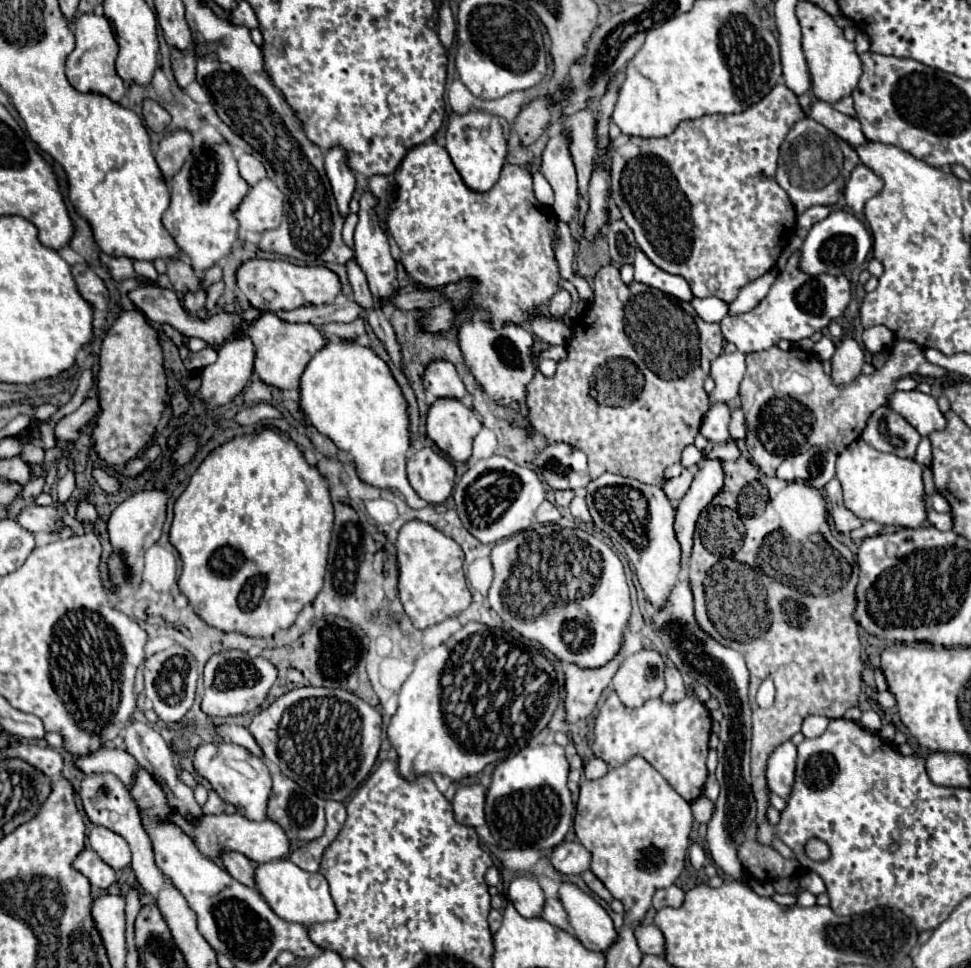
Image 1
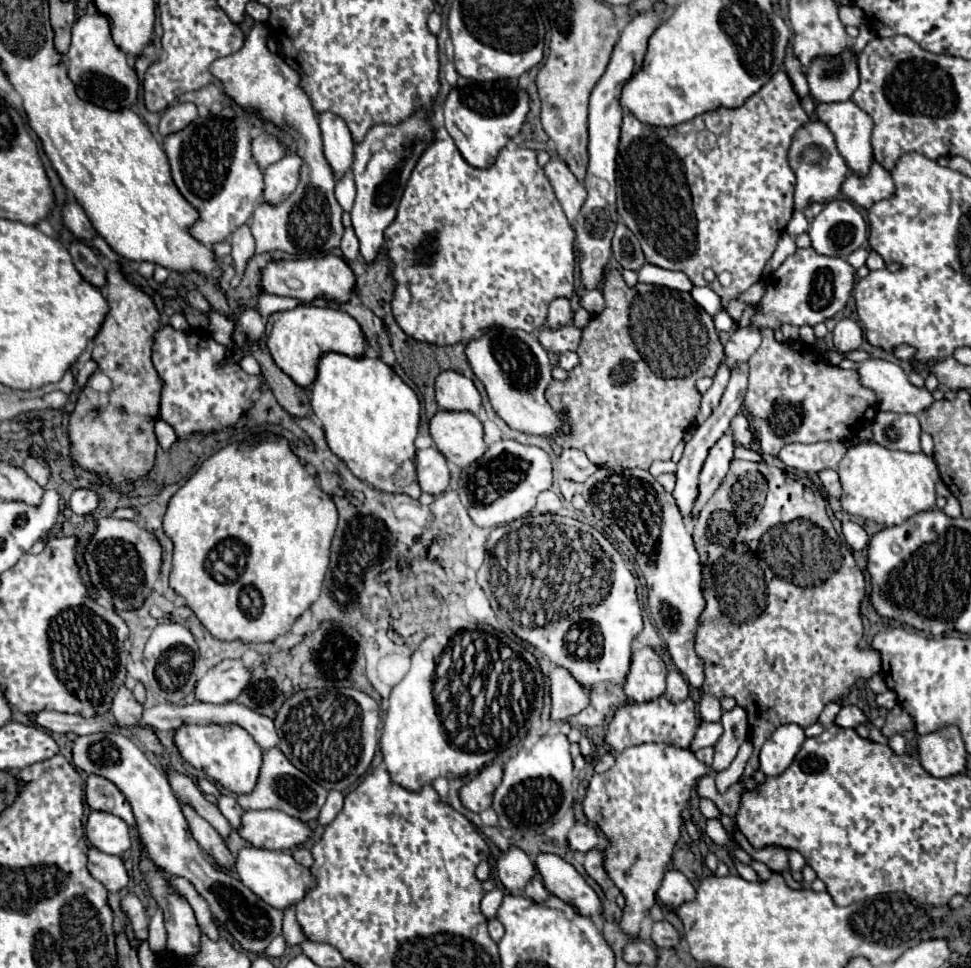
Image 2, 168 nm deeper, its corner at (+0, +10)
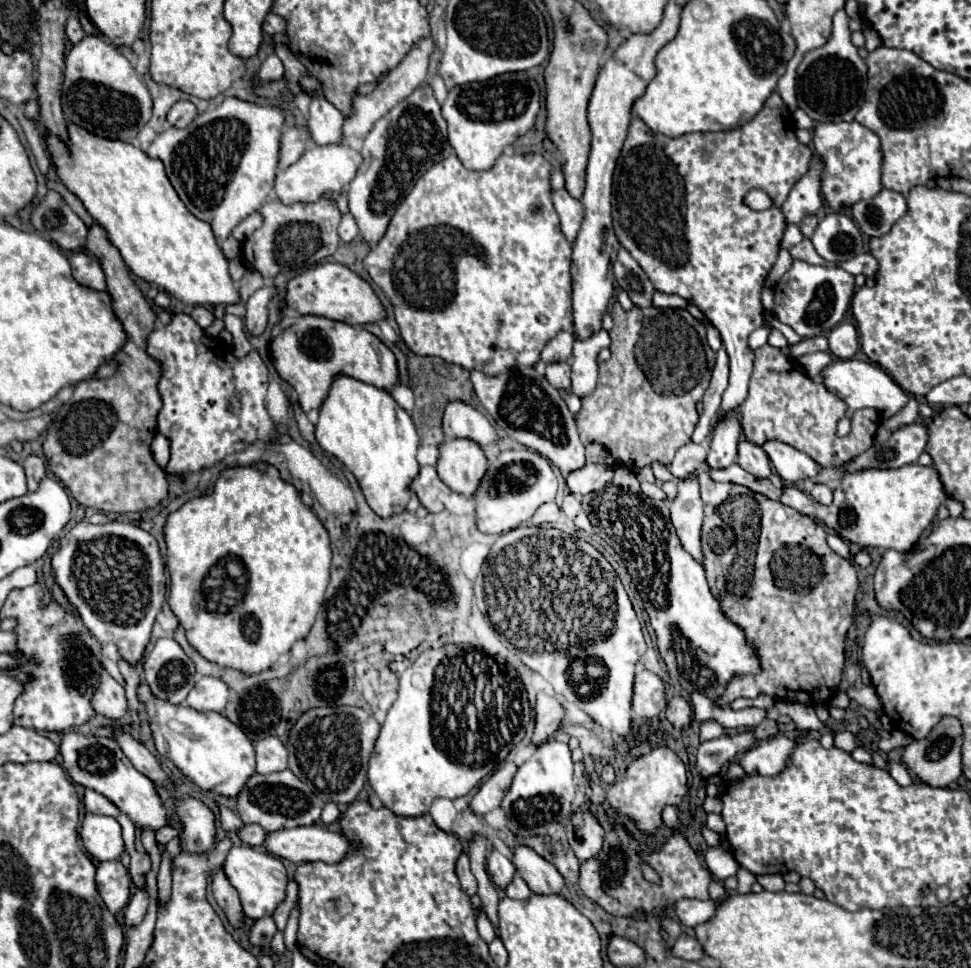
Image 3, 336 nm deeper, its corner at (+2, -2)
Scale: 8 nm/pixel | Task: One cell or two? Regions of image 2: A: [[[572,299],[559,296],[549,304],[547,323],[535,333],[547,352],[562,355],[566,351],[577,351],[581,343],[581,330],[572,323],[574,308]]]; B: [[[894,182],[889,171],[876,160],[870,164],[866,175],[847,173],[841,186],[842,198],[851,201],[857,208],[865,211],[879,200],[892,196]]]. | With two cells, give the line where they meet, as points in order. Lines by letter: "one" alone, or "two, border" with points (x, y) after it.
A: two, border (571, 322), (554, 328), (546, 324)
B: one

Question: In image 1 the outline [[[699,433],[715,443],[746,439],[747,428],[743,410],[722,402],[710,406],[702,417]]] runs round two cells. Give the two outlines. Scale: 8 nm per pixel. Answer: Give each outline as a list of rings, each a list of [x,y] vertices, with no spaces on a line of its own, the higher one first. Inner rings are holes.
[[[722,403],[710,406],[702,417],[699,433],[712,442],[726,443],[730,440],[729,422],[731,420],[732,406]]]
[[[739,407],[732,408],[731,420],[729,422],[730,439],[740,440],[740,438],[746,439],[747,428],[745,423],[745,416],[743,410]]]

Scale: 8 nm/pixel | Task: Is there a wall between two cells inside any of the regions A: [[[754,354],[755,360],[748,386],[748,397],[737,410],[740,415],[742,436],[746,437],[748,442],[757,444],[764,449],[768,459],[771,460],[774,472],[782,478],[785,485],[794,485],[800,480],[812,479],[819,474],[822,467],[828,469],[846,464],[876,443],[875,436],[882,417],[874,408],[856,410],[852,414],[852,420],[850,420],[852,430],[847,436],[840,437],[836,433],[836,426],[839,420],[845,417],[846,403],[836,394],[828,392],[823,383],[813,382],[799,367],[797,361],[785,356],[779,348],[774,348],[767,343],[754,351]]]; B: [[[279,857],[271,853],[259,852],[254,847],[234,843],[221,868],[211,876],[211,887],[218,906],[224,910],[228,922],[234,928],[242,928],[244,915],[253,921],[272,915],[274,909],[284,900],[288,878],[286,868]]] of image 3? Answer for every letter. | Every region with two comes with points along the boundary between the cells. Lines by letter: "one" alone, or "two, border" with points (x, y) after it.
A: two, border (761, 447), (768, 439), (778, 439), (803, 451), (821, 467)
B: two, border (221, 866), (225, 877), (237, 892), (244, 914)

